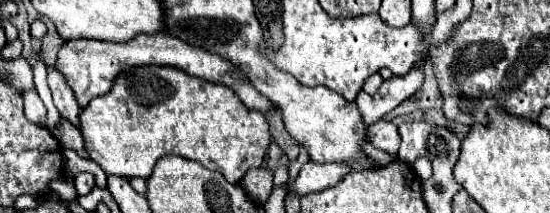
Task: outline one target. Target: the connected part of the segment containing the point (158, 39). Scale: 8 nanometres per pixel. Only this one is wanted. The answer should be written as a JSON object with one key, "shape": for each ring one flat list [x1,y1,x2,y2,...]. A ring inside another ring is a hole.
{"shape":[[141,33,141,37,135,37,135,41,127,41,127,43,111,43,111,41,67,41,59,53,57,53,57,61,55,61,55,69,65,77,69,89,73,91,77,103,81,109,85,109,85,105,89,105,89,101,97,95,105,95,109,93,109,89,113,87,113,81,121,75,127,73,133,67,145,67,145,65,159,65,159,67,175,67,181,69,189,75,201,77,209,83,221,83,227,85,229,89,233,89,239,99,245,103,247,109,255,109,261,111,263,115,267,115,267,111,273,107,265,97,261,97,255,87,247,81,245,75,241,75,241,71,231,65,229,61,221,59,219,55,213,55,209,51,203,49,195,49,191,45,187,45,181,39,175,39,167,33,155,33,153,37]]}

